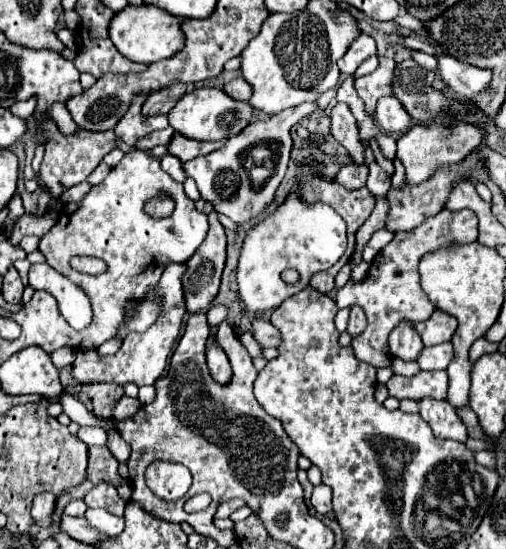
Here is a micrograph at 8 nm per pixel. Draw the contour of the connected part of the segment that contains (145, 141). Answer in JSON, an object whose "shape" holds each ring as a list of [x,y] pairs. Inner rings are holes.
{"shape":[[[166,127],[162,131],[152,131],[152,133],[144,135],[144,137],[140,137],[138,143],[136,143],[136,147],[142,149],[142,151],[148,151],[148,149],[152,149],[156,145],[168,145],[172,135],[174,135],[174,129],[172,127]]]}

